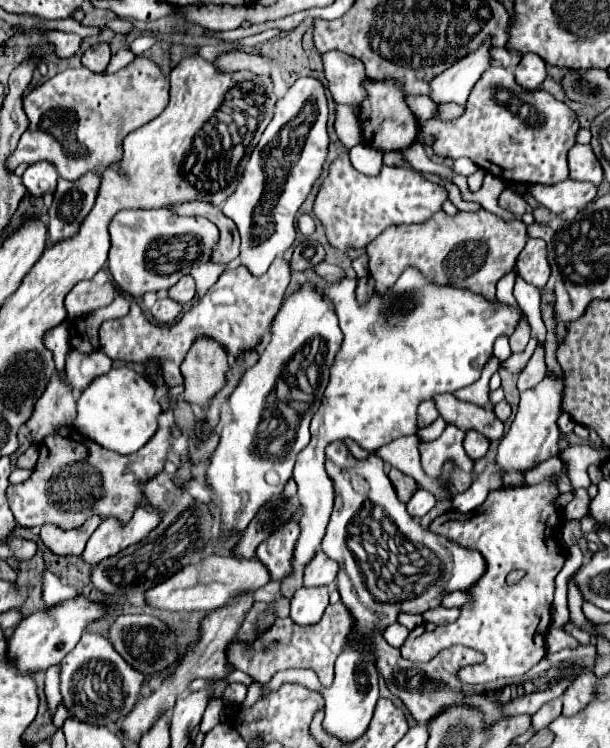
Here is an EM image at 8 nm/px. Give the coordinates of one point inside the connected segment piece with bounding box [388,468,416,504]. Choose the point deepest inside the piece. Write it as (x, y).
(404, 485)

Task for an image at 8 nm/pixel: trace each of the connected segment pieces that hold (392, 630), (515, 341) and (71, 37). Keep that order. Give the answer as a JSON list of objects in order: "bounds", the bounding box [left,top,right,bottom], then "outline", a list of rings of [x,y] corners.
[{"bounds":[384,624,408,648],"outline":[[[390,624],[388,628],[384,628],[384,640],[388,642],[388,644],[392,644],[392,646],[396,646],[396,648],[400,648],[402,644],[404,644],[404,640],[406,640],[406,636],[408,636],[408,628],[406,626],[402,626],[402,624]]]},{"bounds":[510,316,530,354],"outline":[[[522,316],[520,324],[516,326],[516,332],[512,332],[512,336],[510,336],[510,348],[512,348],[512,352],[514,354],[524,352],[528,340],[530,340],[530,324],[528,324],[528,318]]]},{"bounds":[48,30,82,58],"outline":[[[54,30],[54,32],[48,34],[48,42],[54,44],[56,56],[60,56],[60,58],[70,58],[70,56],[78,50],[82,38],[80,38],[78,34],[66,34],[66,32]]]}]

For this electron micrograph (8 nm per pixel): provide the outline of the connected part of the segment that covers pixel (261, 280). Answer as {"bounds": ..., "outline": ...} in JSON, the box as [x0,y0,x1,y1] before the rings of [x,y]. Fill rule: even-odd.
{"bounds":[100,256,290,386],"outline":[[[278,256],[262,276],[254,276],[252,272],[248,272],[248,268],[240,264],[234,270],[224,270],[216,280],[216,284],[210,286],[208,292],[198,300],[198,304],[194,304],[182,316],[182,320],[178,320],[172,326],[152,324],[144,316],[140,306],[134,302],[124,318],[102,322],[100,350],[112,360],[138,362],[138,364],[156,360],[160,364],[160,370],[164,372],[166,384],[180,386],[184,382],[180,364],[186,352],[190,350],[190,346],[198,338],[214,338],[218,344],[226,348],[226,352],[232,358],[258,348],[284,300],[288,284],[290,284],[290,268],[282,256]]]}

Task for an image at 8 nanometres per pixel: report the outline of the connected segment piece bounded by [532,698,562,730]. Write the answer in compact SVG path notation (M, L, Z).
M560 698L544 704L544 706L532 716L532 726L534 726L534 730L546 728L554 718L560 716L560 712L562 712L562 700L560 700Z

